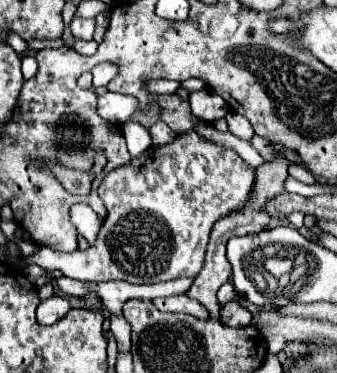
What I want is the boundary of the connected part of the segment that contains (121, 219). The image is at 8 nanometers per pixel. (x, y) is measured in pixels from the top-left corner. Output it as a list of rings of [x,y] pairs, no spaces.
[[[197,131],[179,135],[173,143],[163,147],[149,147],[131,163],[113,169],[99,187],[99,197],[107,207],[107,217],[99,229],[95,243],[85,251],[59,253],[41,247],[35,255],[25,257],[25,265],[39,265],[47,271],[61,271],[65,277],[79,281],[109,281],[123,279],[135,285],[171,281],[179,277],[197,277],[203,269],[205,249],[209,243],[209,233],[213,225],[233,211],[243,209],[243,205],[253,195],[255,169],[249,167],[233,149],[225,149]]]

